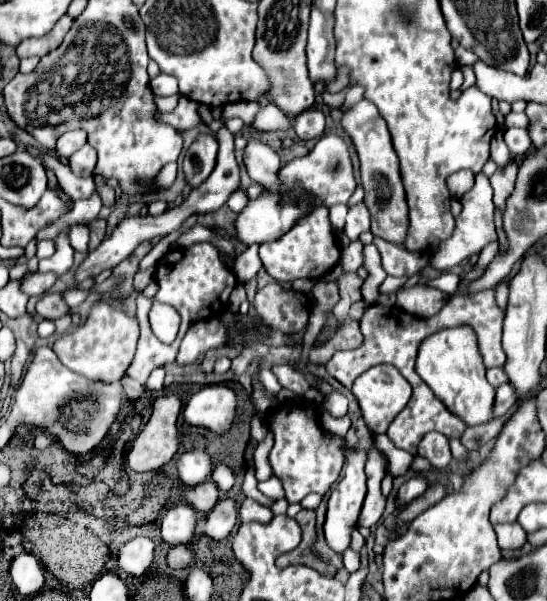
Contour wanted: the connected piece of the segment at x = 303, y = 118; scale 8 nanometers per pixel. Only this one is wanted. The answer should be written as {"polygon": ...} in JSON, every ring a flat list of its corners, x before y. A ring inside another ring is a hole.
{"polygon":[[305,110,303,114,297,116,295,120,295,134,301,140,311,140,311,138,319,138,323,134,325,128,325,116,319,110]]}

